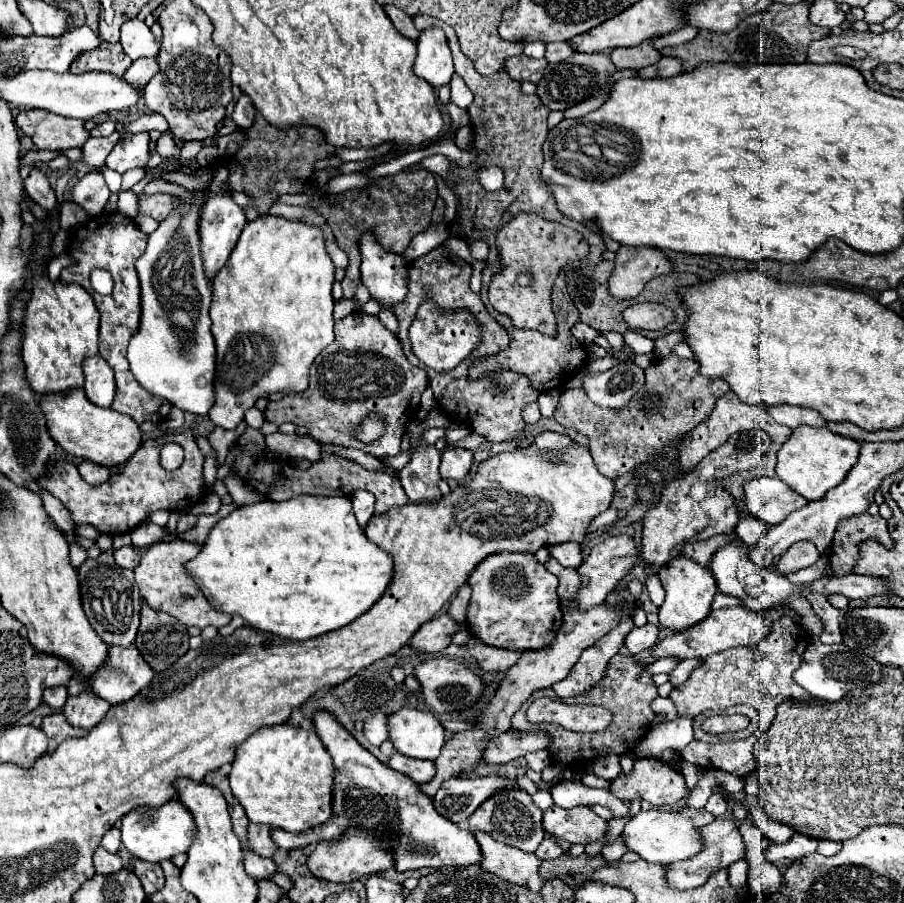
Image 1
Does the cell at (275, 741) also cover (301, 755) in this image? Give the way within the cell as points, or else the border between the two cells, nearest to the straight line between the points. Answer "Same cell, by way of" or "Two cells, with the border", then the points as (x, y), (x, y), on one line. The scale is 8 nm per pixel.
Same cell, by way of (300, 745)

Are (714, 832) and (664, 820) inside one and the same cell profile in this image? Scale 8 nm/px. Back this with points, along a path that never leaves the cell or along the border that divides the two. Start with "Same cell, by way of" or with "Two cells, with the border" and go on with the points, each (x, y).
Two cells, with the border (667, 867), (671, 863), (687, 860), (689, 857), (699, 853), (702, 849), (700, 830), (705, 825), (712, 823), (716, 818)

